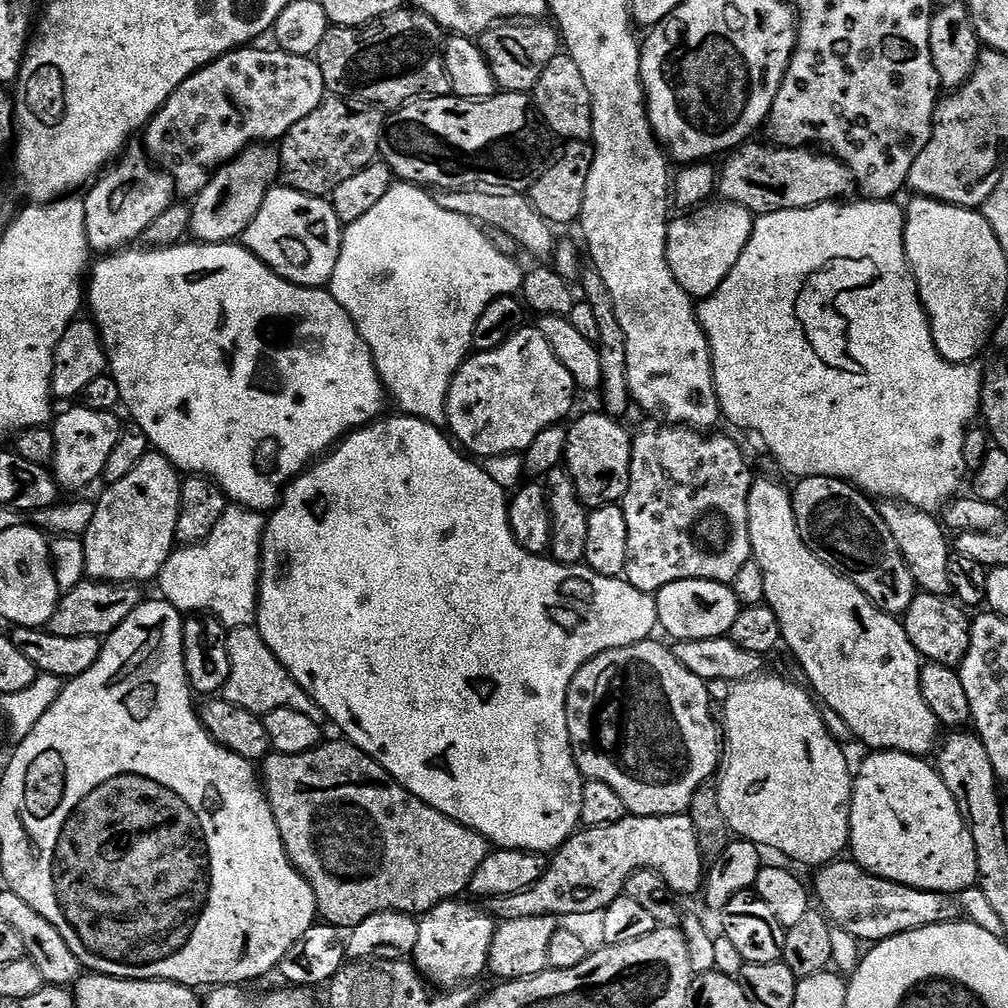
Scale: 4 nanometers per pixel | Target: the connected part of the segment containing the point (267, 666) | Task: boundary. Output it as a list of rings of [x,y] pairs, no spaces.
[[[255,627],[233,628],[228,632],[228,653],[230,654],[230,678],[226,678],[222,689],[223,699],[229,700],[234,706],[242,706],[242,710],[255,712],[257,716],[263,717],[270,710],[299,710],[311,718],[313,722],[323,725],[326,717],[324,711],[315,704],[302,686],[294,682],[292,675],[278,662],[278,658],[266,646]]]

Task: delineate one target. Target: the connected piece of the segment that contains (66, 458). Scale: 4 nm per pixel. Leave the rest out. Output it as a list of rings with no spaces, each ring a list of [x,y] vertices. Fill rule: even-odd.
[[[83,406],[68,408],[55,417],[51,425],[54,438],[54,454],[52,455],[51,471],[61,489],[80,492],[99,481],[106,470],[106,462],[118,446],[118,438],[122,431],[119,415],[116,412],[99,412]]]

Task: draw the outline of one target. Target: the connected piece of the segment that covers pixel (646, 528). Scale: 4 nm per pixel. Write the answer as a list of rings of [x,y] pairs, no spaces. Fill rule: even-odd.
[[[664,422],[648,424],[632,437],[632,461],[630,462],[630,486],[626,490],[622,507],[626,514],[626,570],[624,576],[634,586],[643,592],[653,594],[661,588],[670,586],[670,582],[683,580],[717,580],[719,584],[731,585],[732,579],[746,566],[746,562],[753,559],[752,543],[750,542],[750,522],[748,521],[748,499],[754,483],[754,475],[748,469],[748,460],[744,452],[728,436],[712,436],[703,440],[699,431],[683,426],[669,426]]]

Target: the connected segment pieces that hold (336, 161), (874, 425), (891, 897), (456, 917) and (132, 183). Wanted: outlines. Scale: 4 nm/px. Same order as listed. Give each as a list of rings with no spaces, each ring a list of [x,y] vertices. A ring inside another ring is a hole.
[[[329,95],[302,122],[290,126],[278,144],[279,179],[287,187],[311,196],[331,197],[332,192],[358,170],[377,159],[386,116],[379,107],[363,100]]]
[[[860,198],[857,204],[848,204],[852,202],[833,202],[831,204],[819,204],[813,208],[799,208],[798,210],[782,210],[774,214],[755,217],[752,225],[752,233],[738,258],[734,262],[734,270],[726,274],[722,286],[714,290],[714,294],[703,297],[699,301],[696,309],[696,316],[700,319],[702,330],[708,339],[708,345],[712,351],[712,369],[714,370],[714,382],[716,383],[716,393],[720,399],[720,410],[725,421],[729,420],[732,424],[737,424],[740,428],[745,428],[748,432],[757,432],[760,440],[766,447],[772,451],[772,456],[776,459],[776,464],[791,478],[803,478],[806,476],[833,476],[835,480],[846,480],[849,484],[859,488],[861,492],[869,497],[883,498],[884,500],[899,500],[902,504],[909,504],[923,512],[939,513],[961,491],[960,479],[966,475],[964,459],[962,458],[962,446],[964,445],[964,435],[968,433],[969,428],[973,427],[974,421],[980,416],[980,395],[984,385],[984,372],[976,369],[975,363],[971,364],[951,364],[938,354],[934,346],[934,338],[930,334],[930,322],[926,310],[920,301],[920,288],[916,285],[916,280],[912,276],[912,268],[906,258],[906,246],[904,245],[904,214],[905,209],[896,205],[892,200],[870,200]]]
[[[837,858],[819,869],[814,884],[814,900],[819,911],[835,927],[854,934],[862,942],[889,940],[910,930],[951,924],[961,919],[960,905],[949,893],[918,890],[870,874],[848,858]]]
[[[464,898],[447,900],[419,917],[418,942],[414,945],[410,960],[425,981],[440,990],[451,990],[467,985],[469,982],[476,982],[472,980],[476,980],[480,975],[488,972],[490,942],[494,942],[497,921],[485,909],[484,913],[482,909],[475,908],[466,901],[467,899]]]
[[[129,147],[87,189],[88,196],[83,197],[86,206],[86,238],[88,239],[89,249],[96,254],[111,254],[127,249],[135,240],[139,241],[143,237],[144,232],[150,226],[150,222],[154,222],[154,218],[158,218],[161,214],[174,203],[174,193],[176,192],[176,183],[173,182],[171,176],[167,172],[161,170],[153,161],[149,160],[147,155],[139,147]]]

